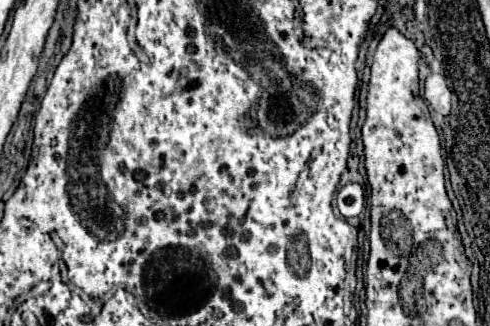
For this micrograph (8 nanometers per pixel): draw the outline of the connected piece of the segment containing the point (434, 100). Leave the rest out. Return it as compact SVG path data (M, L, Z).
M431 73L427 79L425 79L425 99L427 103L441 115L449 115L451 111L451 97L452 91L447 86L446 80L443 79L443 75L439 73Z

